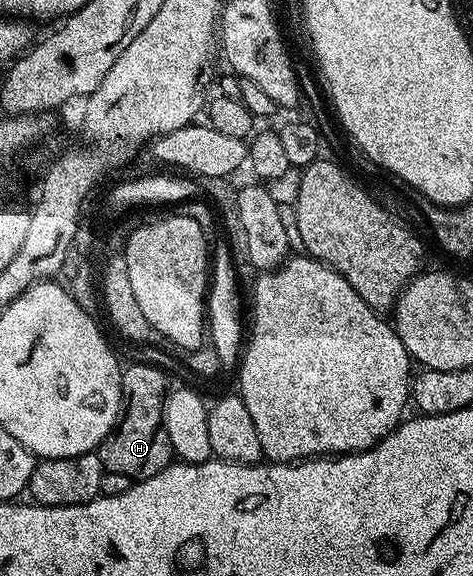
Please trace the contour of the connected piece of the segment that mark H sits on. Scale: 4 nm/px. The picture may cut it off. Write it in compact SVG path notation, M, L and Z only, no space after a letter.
M125 363L121 369L121 398L123 410L117 417L113 431L96 450L106 471L123 473L135 481L155 477L174 458L173 450L163 425L163 405L167 386L165 375L149 363Z

